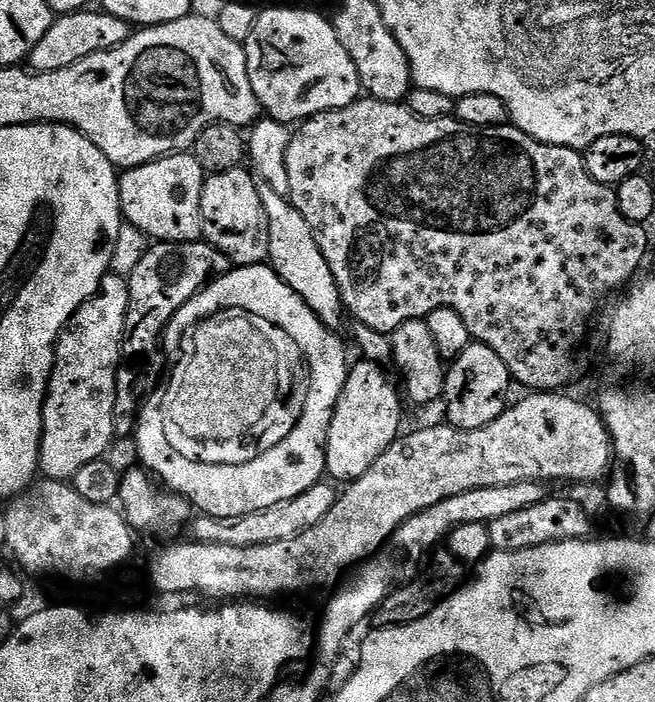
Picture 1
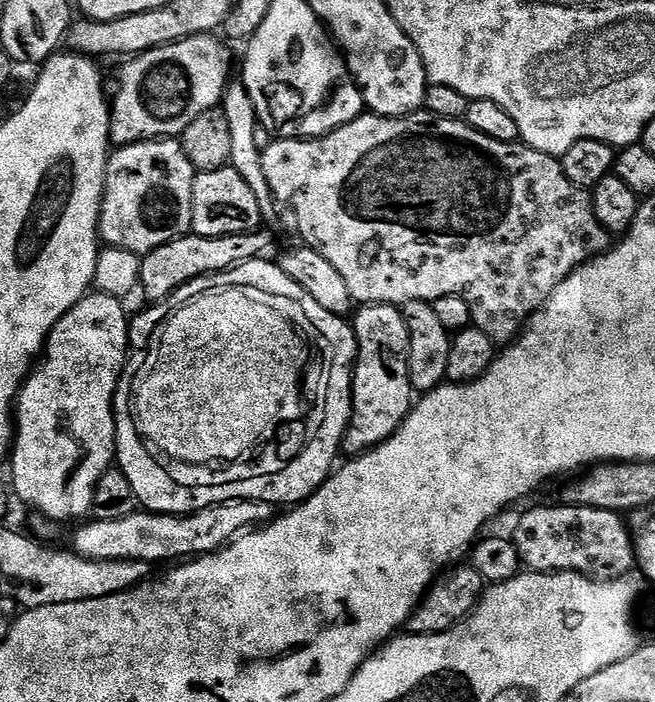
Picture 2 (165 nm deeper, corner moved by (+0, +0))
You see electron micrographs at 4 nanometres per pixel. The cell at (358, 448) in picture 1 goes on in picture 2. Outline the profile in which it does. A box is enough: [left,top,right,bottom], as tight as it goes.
[343,304,414,457]

